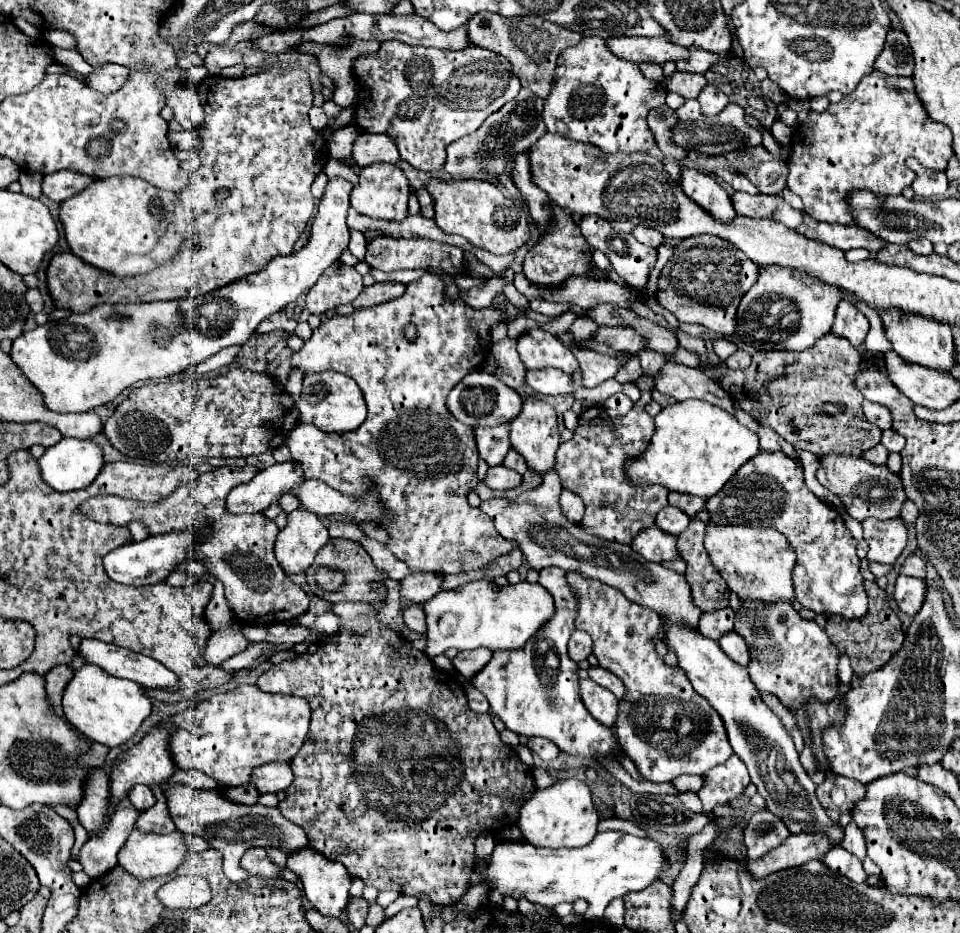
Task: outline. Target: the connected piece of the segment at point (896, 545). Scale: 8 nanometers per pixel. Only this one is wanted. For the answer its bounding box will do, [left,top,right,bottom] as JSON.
[864,519,908,563]

